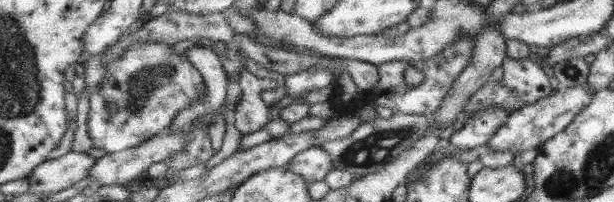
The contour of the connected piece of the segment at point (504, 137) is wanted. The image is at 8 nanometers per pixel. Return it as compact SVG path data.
M588 81L575 87L559 89L549 97L540 99L536 104L526 105L513 111L510 120L506 121L494 138L488 143L495 151L518 154L522 151L538 149L552 137L563 133L583 110L588 108L595 91L591 91Z

